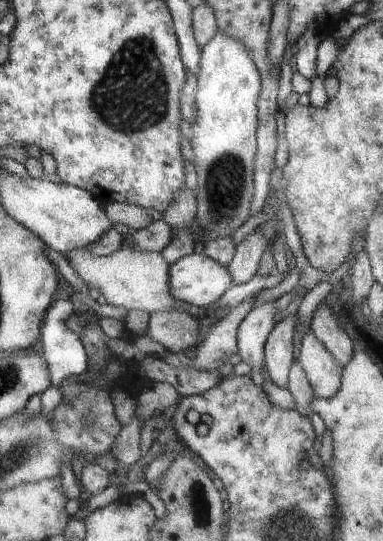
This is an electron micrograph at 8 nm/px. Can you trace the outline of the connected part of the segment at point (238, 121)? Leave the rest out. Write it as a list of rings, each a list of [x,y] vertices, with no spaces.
[[[216,32],[203,50],[199,70],[197,70],[198,90],[195,100],[197,118],[190,123],[193,139],[191,147],[197,170],[198,186],[195,190],[198,200],[198,217],[211,232],[197,242],[197,253],[203,254],[205,246],[213,238],[231,238],[233,232],[247,220],[249,200],[253,198],[253,157],[256,156],[256,110],[257,96],[260,94],[260,74],[253,66],[247,50],[239,40]]]

